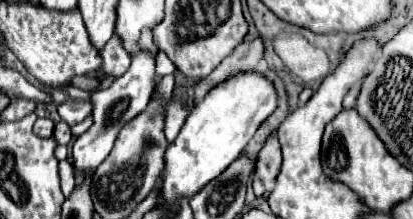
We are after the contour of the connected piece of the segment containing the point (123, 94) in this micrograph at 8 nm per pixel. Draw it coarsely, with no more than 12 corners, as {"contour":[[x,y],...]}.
{"contour":[[151,30],[125,76],[95,90],[93,124],[73,142],[83,178],[109,156],[119,130],[151,98]]}

